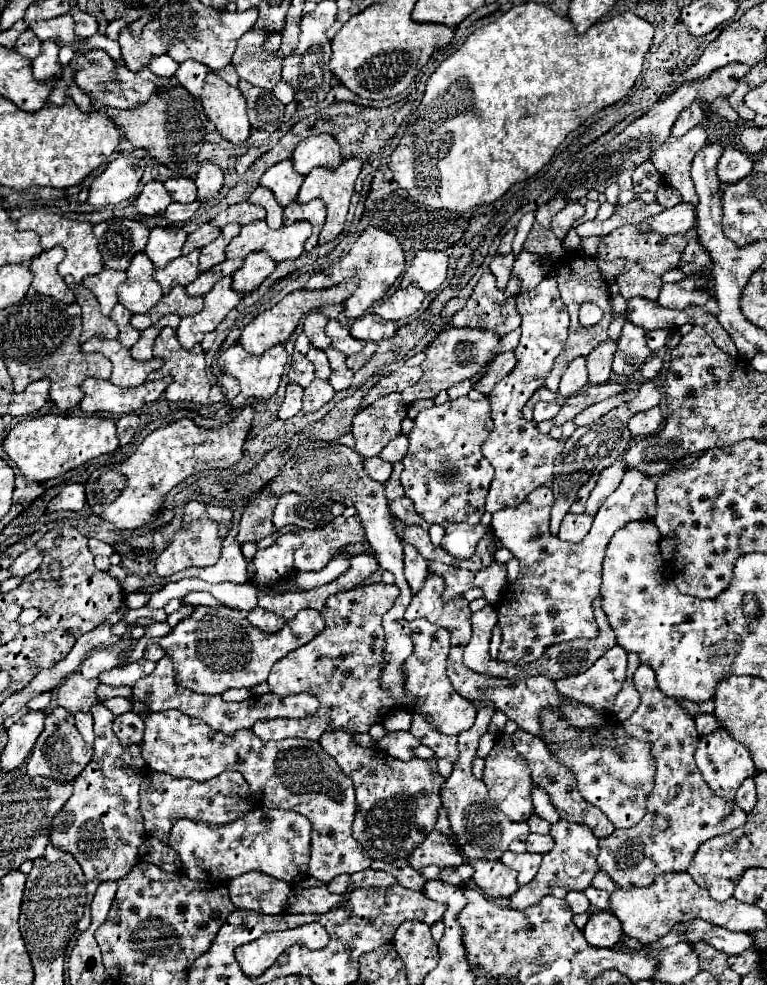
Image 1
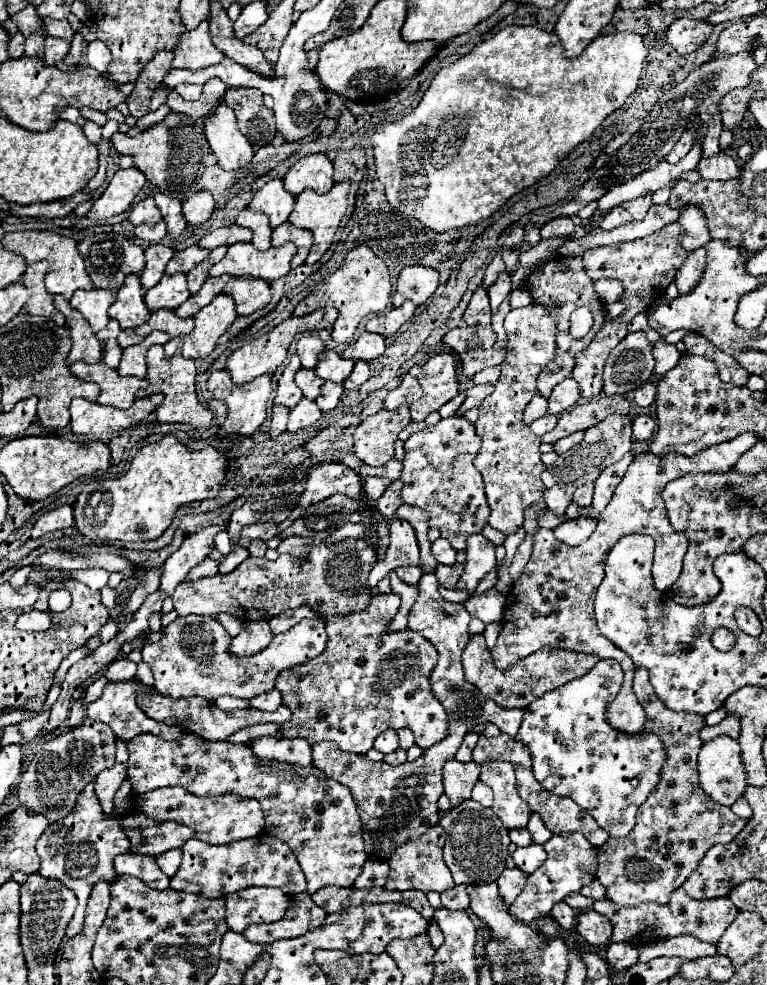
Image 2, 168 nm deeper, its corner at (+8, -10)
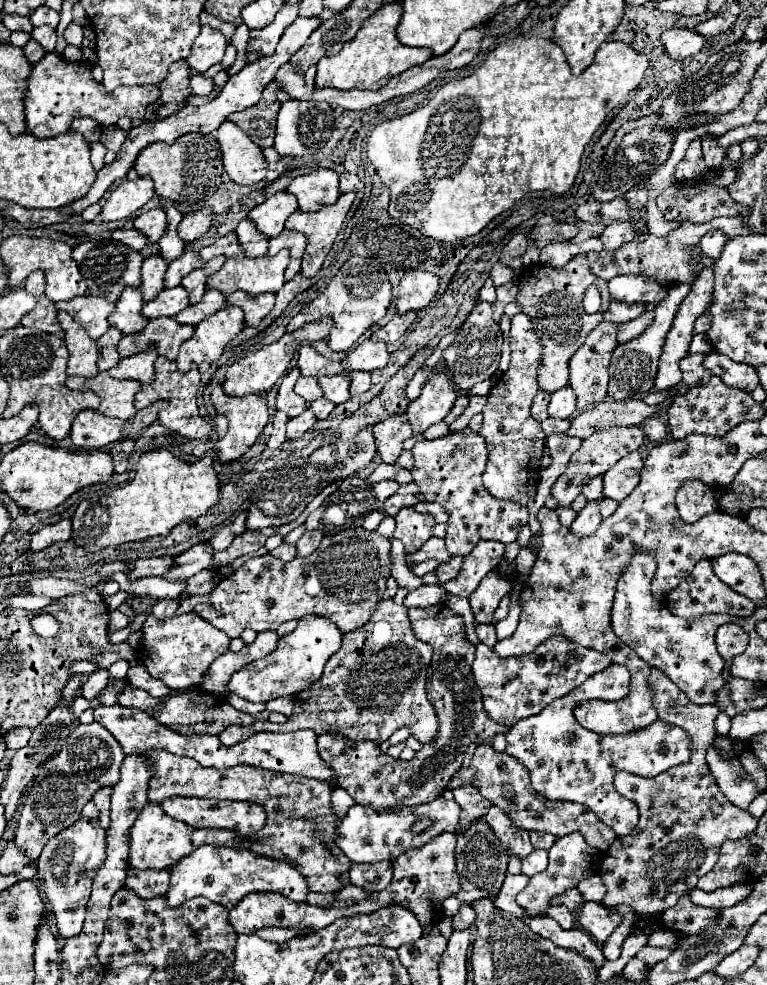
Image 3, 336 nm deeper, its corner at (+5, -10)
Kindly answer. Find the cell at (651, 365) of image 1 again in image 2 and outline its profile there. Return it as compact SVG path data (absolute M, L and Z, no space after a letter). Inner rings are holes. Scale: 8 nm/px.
M645 382L645 384L643 384L639 390L635 390L635 394L633 394L633 402L635 402L637 406L641 406L641 408L651 406L653 400L655 400L655 390L653 390L653 384L651 384L651 382Z

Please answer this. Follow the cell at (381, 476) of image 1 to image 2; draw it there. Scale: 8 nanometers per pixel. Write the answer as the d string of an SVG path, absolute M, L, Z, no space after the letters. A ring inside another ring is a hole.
M369 478L363 488L365 488L365 492L367 492L373 500L379 500L389 484L391 484L391 480L385 480L385 478Z

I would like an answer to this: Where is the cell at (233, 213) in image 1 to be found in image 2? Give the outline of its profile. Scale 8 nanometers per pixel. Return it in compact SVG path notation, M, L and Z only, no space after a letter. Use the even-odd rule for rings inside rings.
M231 224L231 226L217 228L217 230L209 232L207 236L203 236L199 246L207 248L207 250L213 250L217 246L231 246L231 244L249 242L249 240L251 240L251 232L247 228L237 228L235 224Z

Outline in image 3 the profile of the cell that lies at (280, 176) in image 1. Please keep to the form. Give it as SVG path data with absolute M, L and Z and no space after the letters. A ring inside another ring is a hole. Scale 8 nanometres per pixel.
M276 192L274 196L270 196L266 202L254 206L250 212L248 212L248 218L252 222L256 222L256 228L272 238L272 236L278 236L282 230L284 230L284 222L286 218L298 208L298 202L292 194L288 192Z

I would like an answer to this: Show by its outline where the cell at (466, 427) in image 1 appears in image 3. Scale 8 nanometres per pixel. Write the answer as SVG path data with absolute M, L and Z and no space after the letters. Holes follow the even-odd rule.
M464 428L462 432L448 432L436 440L420 440L412 448L414 482L420 486L426 502L438 502L448 512L446 548L452 556L466 556L478 540L498 540L510 544L516 540L520 526L528 522L528 508L514 502L496 500L482 484L482 472L488 460L484 438Z

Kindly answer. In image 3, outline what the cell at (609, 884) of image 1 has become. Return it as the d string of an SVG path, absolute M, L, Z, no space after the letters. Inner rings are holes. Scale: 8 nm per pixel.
M592 876L588 880L582 880L578 884L578 890L584 896L584 900L592 900L592 902L602 902L602 898L606 894L606 888L604 888L604 882L600 876Z

